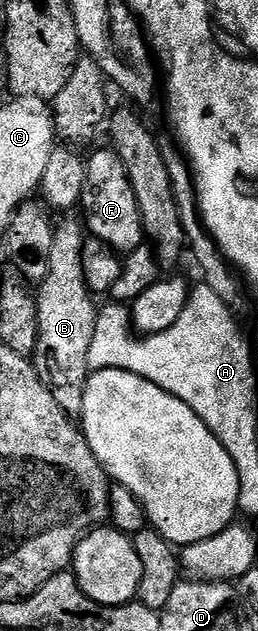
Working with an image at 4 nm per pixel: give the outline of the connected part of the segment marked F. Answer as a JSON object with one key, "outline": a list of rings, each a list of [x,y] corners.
{"outline":[[[114,149],[106,150],[86,156],[87,176],[81,204],[82,210],[87,210],[85,227],[94,238],[101,240],[114,252],[130,253],[145,243],[141,209],[137,209],[137,197],[133,197],[133,185],[129,181],[129,173],[125,173],[121,157]]]}

